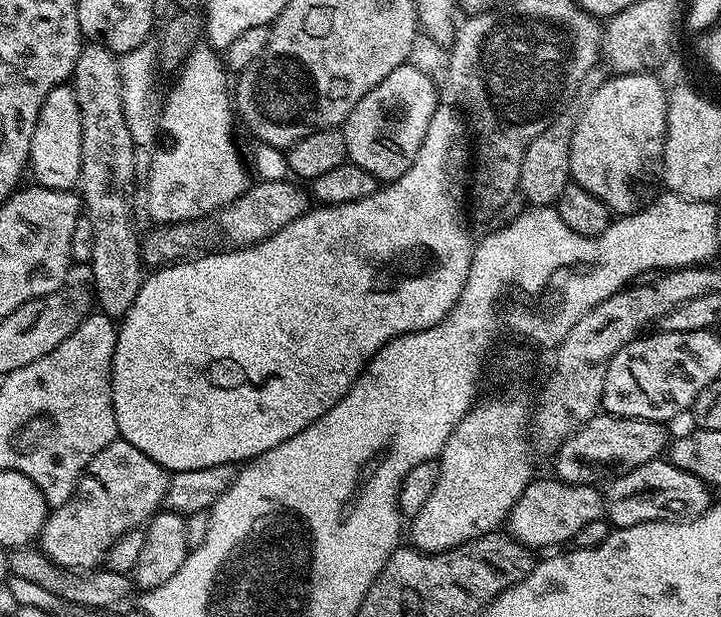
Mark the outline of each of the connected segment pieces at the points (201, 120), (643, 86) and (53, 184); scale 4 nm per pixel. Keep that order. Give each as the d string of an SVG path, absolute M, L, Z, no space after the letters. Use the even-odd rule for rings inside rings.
M207 46L193 48L179 69L180 77L176 85L168 92L168 105L165 108L163 105L159 113L158 128L164 131L164 137L148 164L148 193L144 196L148 216L156 220L152 222L157 225L186 223L211 217L228 204L234 203L250 187L250 168L245 157L244 160L240 157L236 149L236 136L232 133L234 100L230 95L230 73L225 61L216 56L219 55Z
M646 72L609 75L586 102L570 142L571 183L594 194L613 214L639 212L649 199L648 187L662 176L668 92L656 78Z
M71 83L60 84L42 102L38 122L34 126L30 172L36 175L35 183L42 188L63 192L75 189L80 183L82 166L82 118L78 110L76 89Z

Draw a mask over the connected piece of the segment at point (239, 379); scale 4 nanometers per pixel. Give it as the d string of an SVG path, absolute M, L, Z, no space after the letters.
M444 102L437 103L434 114L430 118L430 127L426 129L426 138L422 138L422 146L418 146L418 154L414 158L410 170L406 170L406 174L402 174L397 180L377 187L374 194L370 194L366 198L350 204L313 207L305 212L303 216L290 222L289 225L284 226L282 230L261 243L253 244L249 247L235 247L233 250L224 250L226 252L218 252L214 256L204 256L205 254L202 254L197 258L185 259L183 262L170 263L167 266L159 267L145 279L134 298L134 306L130 306L130 310L124 315L123 320L119 321L116 333L116 349L114 350L114 358L112 359L112 401L114 402L114 414L116 415L116 430L122 439L134 446L138 446L138 450L142 450L142 454L146 454L146 458L158 462L158 466L162 466L172 474L189 472L190 470L202 470L203 468L222 466L223 464L239 465L241 462L255 460L256 457L262 455L266 450L270 450L274 446L286 442L286 438L294 438L294 434L306 430L306 426L310 426L315 420L322 418L322 414L326 414L326 410L333 408L350 391L352 384L360 377L361 372L364 371L364 367L372 361L373 354L383 344L388 344L391 340L398 338L402 334L426 330L430 326L440 324L442 318L446 318L446 314L450 314L450 310L455 306L462 294L462 286L466 286L466 282L468 281L474 236L472 240L471 234L468 233L468 228L470 229L470 216L466 211L466 197L470 192L470 128L460 109L451 103L448 104L444 104Z

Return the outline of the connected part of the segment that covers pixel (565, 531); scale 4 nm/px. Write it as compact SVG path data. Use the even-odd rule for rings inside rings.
M536 478L526 486L522 498L518 498L512 513L508 515L506 532L529 550L556 550L571 542L574 534L582 530L582 526L605 519L605 516L606 505L599 487L590 484L565 484L555 478Z

